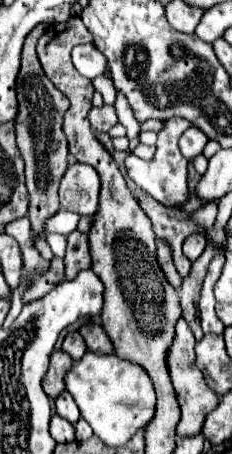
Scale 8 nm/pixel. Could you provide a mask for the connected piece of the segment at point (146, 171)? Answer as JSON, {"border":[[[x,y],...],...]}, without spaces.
{"border":[[[173,118],[173,120],[165,120],[163,122],[163,130],[159,132],[159,140],[157,140],[157,152],[153,156],[153,160],[141,160],[137,156],[129,156],[125,160],[125,168],[133,182],[137,186],[141,186],[147,194],[151,194],[155,200],[159,200],[165,206],[179,206],[181,202],[185,202],[189,198],[189,190],[187,190],[187,160],[181,156],[177,140],[179,136],[189,128],[187,120],[181,118]]]}

